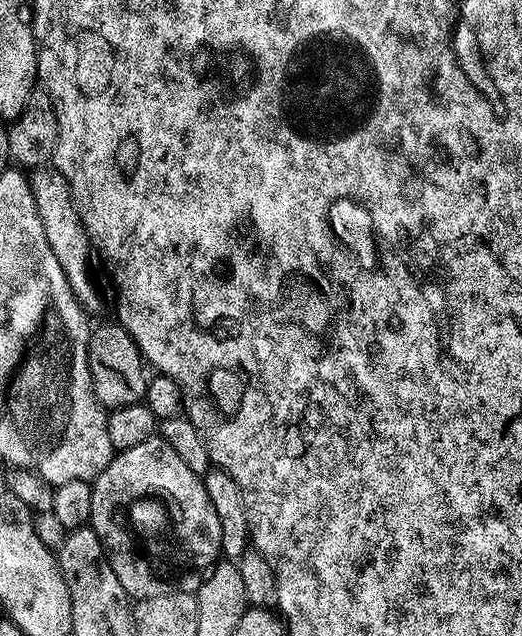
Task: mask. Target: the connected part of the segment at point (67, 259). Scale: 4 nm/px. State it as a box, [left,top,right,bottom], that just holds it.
[29,167,102,311]

